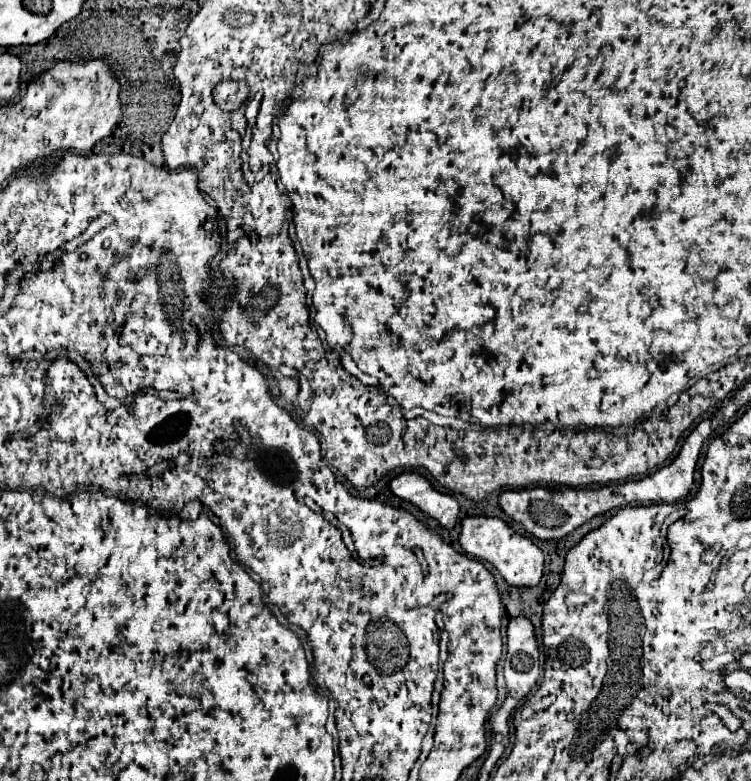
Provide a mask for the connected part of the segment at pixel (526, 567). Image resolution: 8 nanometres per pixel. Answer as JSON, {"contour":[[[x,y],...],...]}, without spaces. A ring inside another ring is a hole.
{"contour":[[[466,517],[462,519],[458,543],[470,555],[476,555],[482,561],[488,561],[498,569],[498,573],[506,579],[506,583],[516,587],[534,587],[538,585],[544,569],[544,553],[524,535],[516,533],[498,517]]]}

